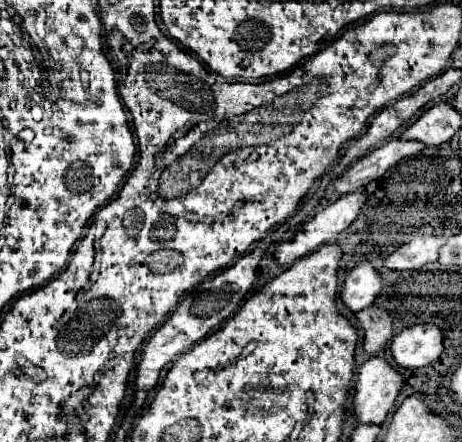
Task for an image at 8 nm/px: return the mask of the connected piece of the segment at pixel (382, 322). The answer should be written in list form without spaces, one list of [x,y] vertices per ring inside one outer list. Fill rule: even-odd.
[[[367,307],[359,313],[355,313],[365,337],[363,337],[363,349],[365,353],[377,353],[383,349],[391,337],[393,337],[393,321],[391,317],[379,309],[379,307]]]

